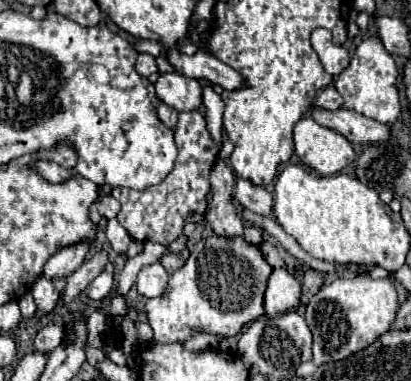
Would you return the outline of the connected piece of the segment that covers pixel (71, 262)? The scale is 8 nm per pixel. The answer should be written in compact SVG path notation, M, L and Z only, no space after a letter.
M75 244L75 246L67 246L61 248L57 254L53 254L43 270L43 276L53 280L53 278L67 278L69 274L73 274L85 260L89 246L87 244Z

